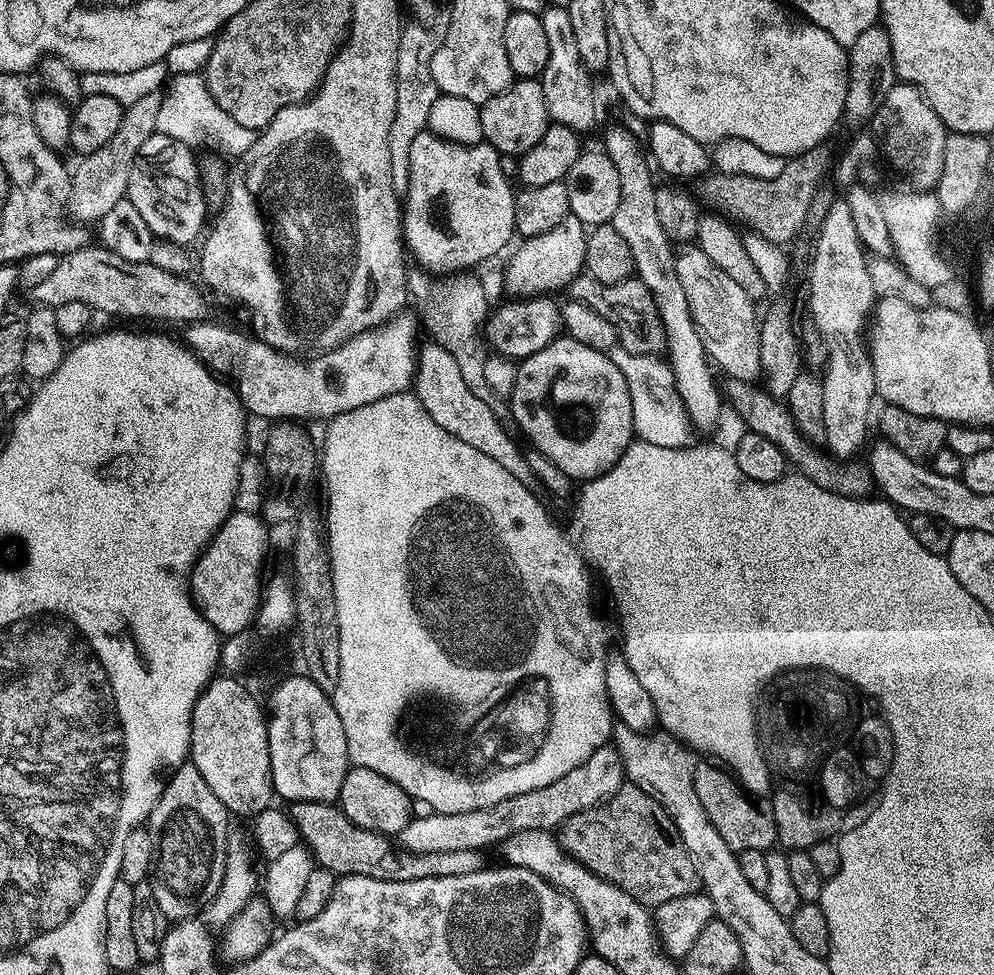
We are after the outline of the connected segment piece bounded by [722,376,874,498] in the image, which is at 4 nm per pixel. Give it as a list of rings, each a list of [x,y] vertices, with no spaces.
[[[733,376],[727,377],[722,384],[722,396],[727,407],[732,407],[733,414],[745,424],[743,427],[747,431],[770,438],[770,442],[774,442],[774,446],[778,446],[778,450],[782,450],[782,454],[787,456],[789,465],[794,466],[799,475],[808,476],[822,490],[830,490],[839,496],[861,498],[871,493],[868,491],[873,491],[872,473],[867,467],[858,468],[855,464],[841,462],[823,451],[818,452],[819,449],[815,445],[801,436],[787,407],[769,396],[759,383],[739,380]]]

